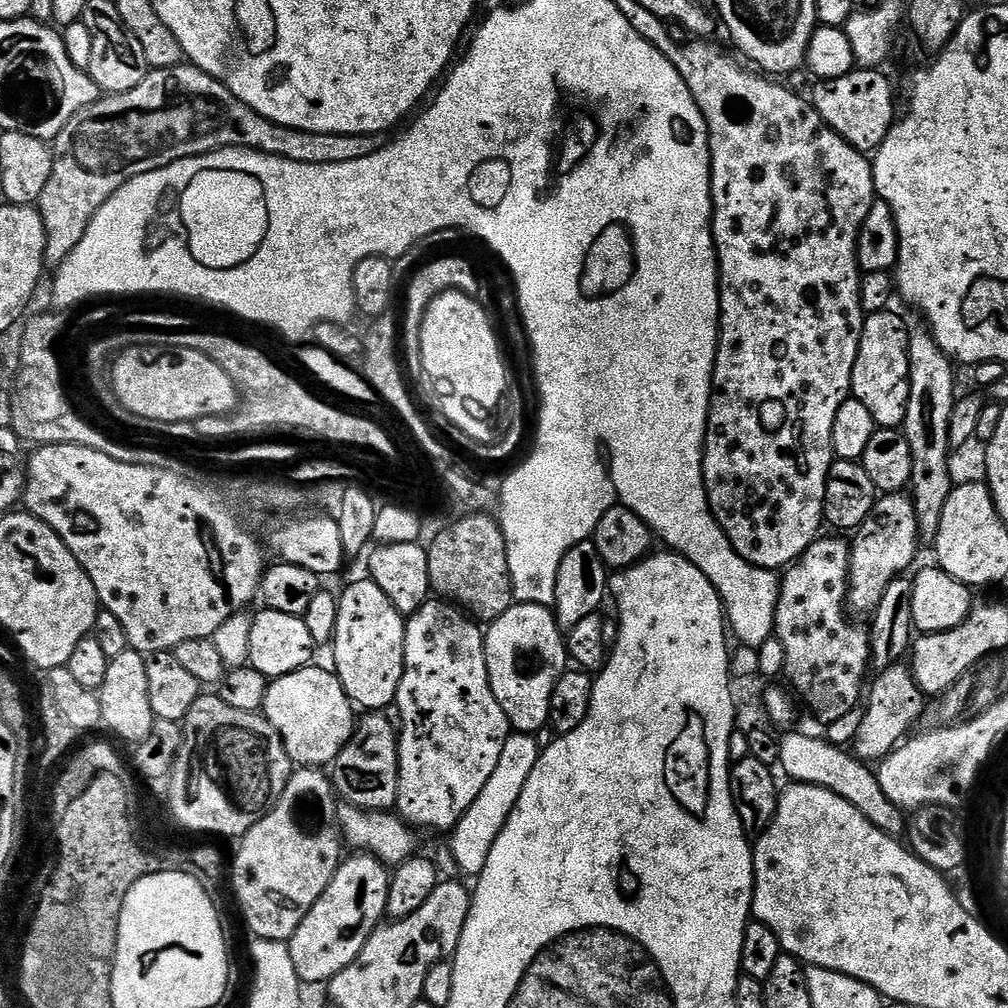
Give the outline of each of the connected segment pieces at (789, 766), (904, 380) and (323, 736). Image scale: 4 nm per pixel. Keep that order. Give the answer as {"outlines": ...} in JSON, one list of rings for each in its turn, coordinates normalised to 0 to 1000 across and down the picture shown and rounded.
{"outlines":[[[[782,724],[773,731],[774,735],[774,756],[773,765],[783,771],[783,775],[792,778],[807,778],[813,782],[823,784],[827,788],[831,788],[831,792],[839,792],[839,796],[843,796],[843,800],[847,800],[856,810],[867,819],[871,819],[871,823],[875,823],[878,829],[896,830],[899,825],[899,810],[898,807],[887,796],[883,796],[883,792],[879,792],[879,788],[873,779],[873,771],[868,765],[865,766],[860,757],[854,754],[852,750],[846,748],[840,741],[832,738],[824,738],[816,729],[801,730],[798,726],[790,726],[791,724]]],[[[886,308],[866,310],[858,313],[857,326],[853,332],[851,355],[847,359],[845,372],[844,396],[855,399],[859,407],[863,407],[863,415],[867,415],[870,425],[896,426],[901,396],[903,395],[903,359],[901,358],[901,331],[902,322],[897,322],[897,317]]],[[[307,661],[267,678],[260,708],[276,724],[291,759],[320,763],[335,752],[353,723],[354,703],[332,666]]]]}

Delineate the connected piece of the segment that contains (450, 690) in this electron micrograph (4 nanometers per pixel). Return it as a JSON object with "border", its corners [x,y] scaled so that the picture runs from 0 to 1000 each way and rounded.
{"border":[[[429,593],[421,598],[413,607],[404,612],[401,621],[401,668],[399,677],[395,681],[395,688],[391,699],[392,705],[397,705],[395,714],[395,733],[397,735],[397,771],[395,772],[395,792],[392,805],[398,813],[410,822],[430,821],[433,825],[443,826],[451,821],[458,808],[478,788],[478,780],[490,768],[490,760],[494,760],[494,752],[498,749],[498,740],[502,740],[502,732],[509,725],[509,720],[502,712],[498,700],[494,700],[494,692],[490,692],[490,685],[486,681],[486,673],[482,665],[482,651],[480,649],[480,627],[477,620],[467,610],[461,609],[455,602],[441,597],[437,593]]]}

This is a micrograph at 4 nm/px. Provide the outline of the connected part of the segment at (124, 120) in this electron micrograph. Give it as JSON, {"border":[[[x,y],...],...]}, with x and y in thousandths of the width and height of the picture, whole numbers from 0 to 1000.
{"border":[[[180,62],[172,67],[152,67],[141,77],[141,81],[137,81],[137,85],[133,85],[133,89],[100,94],[89,105],[77,109],[56,135],[51,144],[50,177],[38,199],[48,245],[44,249],[45,259],[57,264],[67,257],[71,246],[77,244],[77,240],[85,232],[91,213],[122,183],[129,181],[129,177],[137,177],[137,173],[149,173],[149,169],[169,165],[181,157],[215,151],[217,147],[247,147],[265,155],[300,161],[304,165],[327,165],[335,161],[355,161],[355,157],[363,157],[379,149],[382,142],[382,136],[377,133],[319,133],[285,127],[276,121],[265,119],[239,101],[223,83],[216,82],[211,75],[205,75],[189,62]]]}

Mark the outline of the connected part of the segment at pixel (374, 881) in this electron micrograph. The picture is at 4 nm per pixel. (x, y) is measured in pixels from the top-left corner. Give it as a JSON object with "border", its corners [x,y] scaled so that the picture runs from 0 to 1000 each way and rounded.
{"border":[[[349,847],[334,861],[319,891],[312,895],[308,907],[300,911],[296,923],[285,934],[292,962],[303,977],[320,977],[330,972],[351,954],[351,950],[355,950],[367,927],[382,912],[386,872],[386,862],[368,847]]]}

